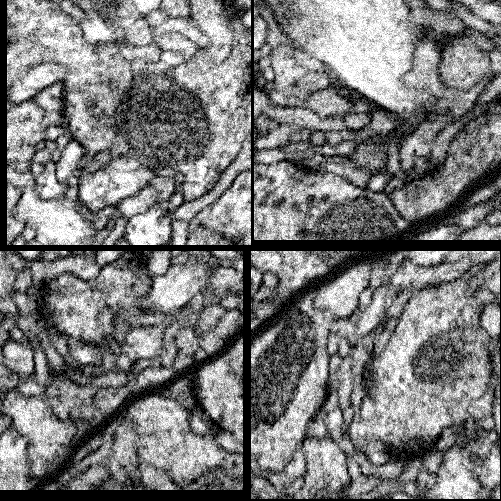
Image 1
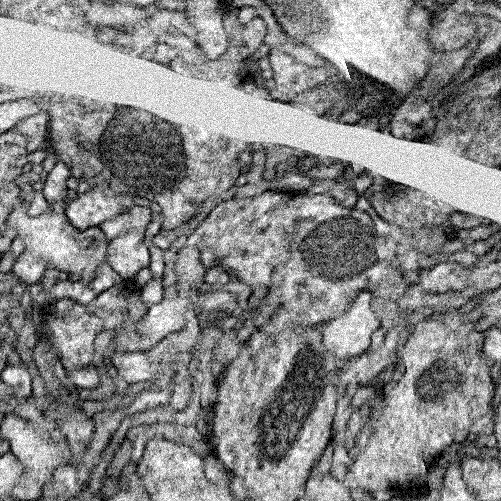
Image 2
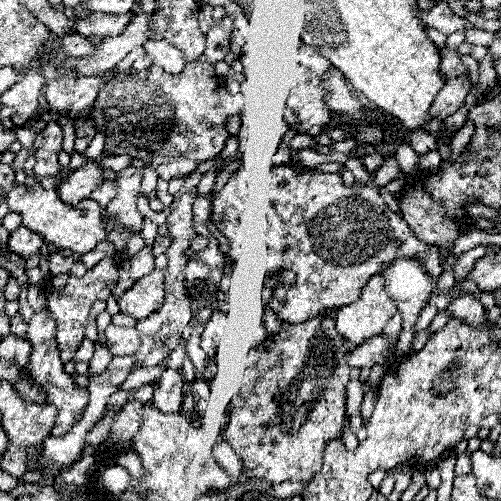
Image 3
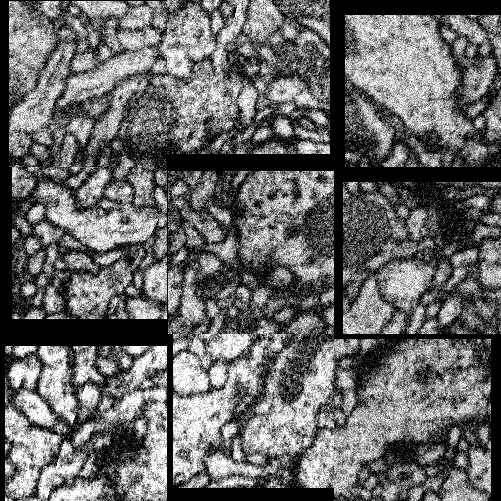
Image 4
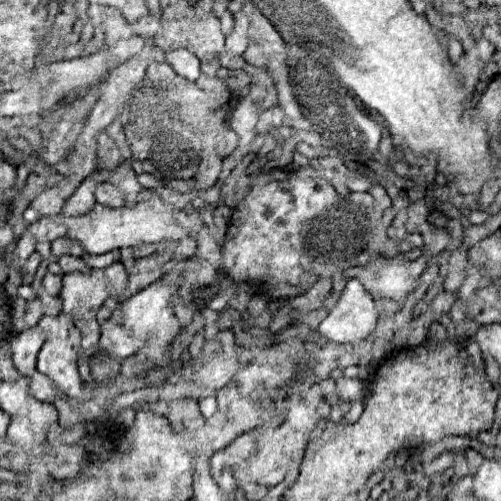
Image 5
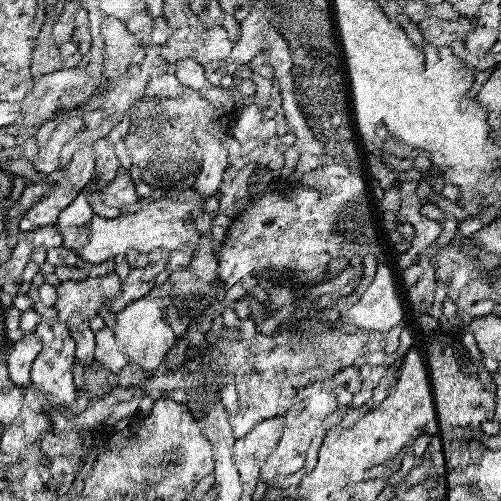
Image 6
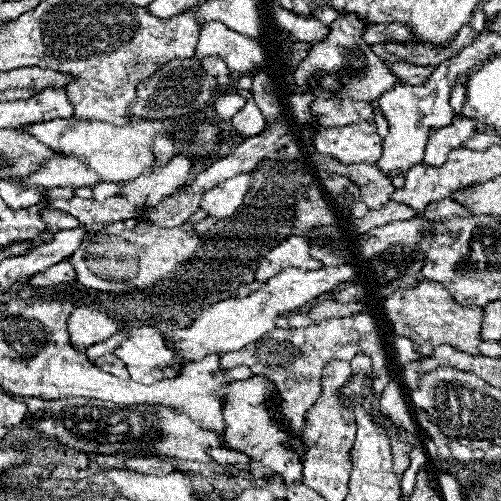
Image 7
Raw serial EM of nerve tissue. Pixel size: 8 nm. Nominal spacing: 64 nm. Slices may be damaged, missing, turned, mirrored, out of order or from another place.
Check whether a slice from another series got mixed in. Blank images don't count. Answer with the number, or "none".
7

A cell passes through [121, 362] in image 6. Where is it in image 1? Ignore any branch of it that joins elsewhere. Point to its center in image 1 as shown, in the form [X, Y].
[149, 343]

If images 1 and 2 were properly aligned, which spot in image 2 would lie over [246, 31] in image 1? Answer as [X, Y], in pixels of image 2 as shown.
[242, 28]

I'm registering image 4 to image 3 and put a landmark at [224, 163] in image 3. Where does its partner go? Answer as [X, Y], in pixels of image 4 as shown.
[236, 139]

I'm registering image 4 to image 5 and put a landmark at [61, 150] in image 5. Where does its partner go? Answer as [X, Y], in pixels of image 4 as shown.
[65, 163]

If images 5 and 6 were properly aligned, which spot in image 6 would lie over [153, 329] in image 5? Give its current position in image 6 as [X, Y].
[148, 339]

